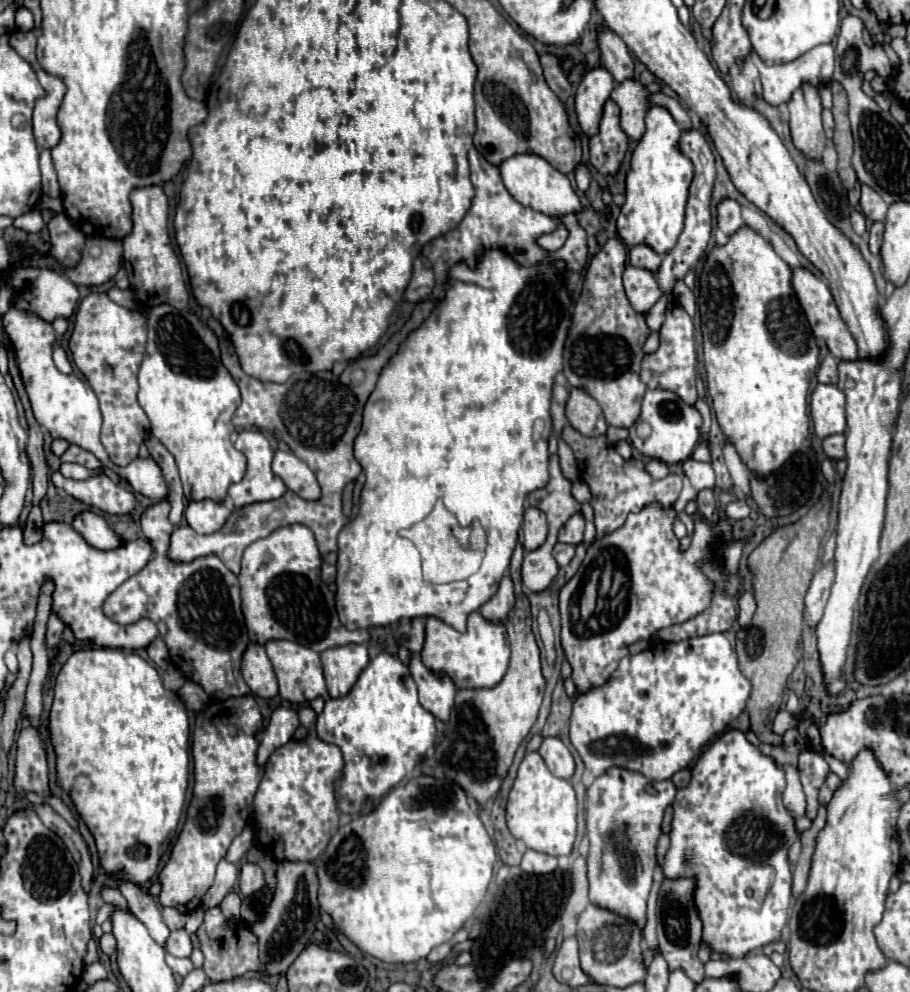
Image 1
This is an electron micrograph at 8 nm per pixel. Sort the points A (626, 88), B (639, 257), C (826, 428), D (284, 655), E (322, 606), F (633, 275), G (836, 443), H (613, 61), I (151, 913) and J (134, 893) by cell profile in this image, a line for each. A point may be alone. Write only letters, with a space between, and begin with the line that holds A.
A
B
C
D
E
F
G
H
I J

